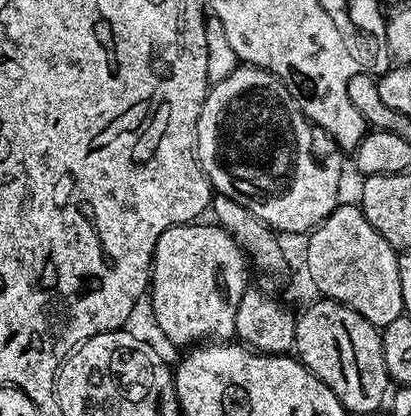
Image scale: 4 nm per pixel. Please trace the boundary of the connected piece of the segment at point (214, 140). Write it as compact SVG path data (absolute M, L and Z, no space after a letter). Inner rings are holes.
M241 64L228 78L224 79L223 82L212 85L209 91L205 93L205 101L197 119L197 161L200 162L203 174L209 179L209 185L212 186L214 193L231 198L232 201L249 210L255 218L261 220L262 223L268 225L278 234L284 234L284 232L308 234L319 227L336 210L339 203L337 191L341 188L340 170L337 168L324 168L313 157L313 135L315 135L315 132L310 125L309 119L299 110L295 98L291 98L287 86L278 76L262 68L257 68L253 64Z

